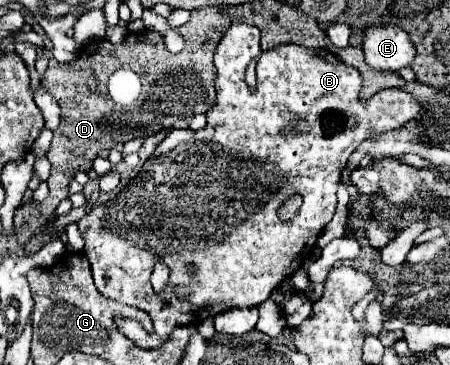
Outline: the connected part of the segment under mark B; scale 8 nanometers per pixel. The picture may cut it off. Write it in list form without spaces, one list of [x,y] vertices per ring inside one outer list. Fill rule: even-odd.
[[[232,24],[226,32],[226,36],[220,40],[220,46],[216,48],[216,54],[214,54],[214,64],[216,64],[216,90],[218,90],[218,96],[216,96],[216,106],[212,110],[208,110],[208,126],[204,130],[196,130],[196,132],[168,132],[168,136],[158,144],[156,152],[152,154],[152,158],[146,160],[146,164],[142,166],[140,174],[126,186],[120,190],[118,196],[114,196],[112,200],[100,204],[100,206],[94,206],[80,222],[80,234],[82,238],[86,240],[86,246],[84,246],[84,254],[86,258],[90,260],[92,264],[92,272],[94,272],[94,284],[96,288],[100,290],[102,296],[106,298],[112,298],[112,300],[118,300],[122,304],[130,304],[130,306],[136,306],[136,308],[142,308],[146,310],[150,316],[152,316],[152,322],[154,322],[154,331],[148,336],[148,342],[144,344],[146,348],[158,348],[160,347],[166,338],[170,336],[172,328],[176,328],[176,324],[200,324],[204,318],[208,316],[216,316],[224,310],[230,310],[230,308],[236,308],[236,306],[246,306],[246,308],[254,308],[258,304],[262,304],[264,300],[270,298],[272,290],[278,288],[288,276],[292,276],[306,260],[308,256],[312,254],[312,248],[316,246],[316,240],[318,236],[322,234],[324,226],[332,220],[334,216],[334,210],[336,210],[336,184],[338,184],[338,178],[340,178],[340,172],[342,168],[346,166],[350,154],[358,148],[358,144],[362,140],[366,140],[368,136],[372,134],[378,134],[378,132],[388,132],[388,130],[394,130],[394,128],[400,128],[404,126],[406,122],[410,122],[412,118],[416,118],[416,114],[420,112],[420,102],[406,90],[400,90],[400,88],[388,88],[388,90],[380,90],[376,92],[368,104],[360,104],[358,102],[358,92],[360,92],[360,86],[362,86],[362,80],[360,80],[360,74],[356,68],[350,68],[346,66],[344,62],[340,62],[336,56],[328,54],[328,50],[322,50],[322,48],[304,48],[304,46],[296,46],[296,44],[282,44],[282,46],[276,46],[272,50],[262,50],[258,48],[256,54],[250,54],[248,58],[244,56],[244,62],[242,62],[242,68],[238,70],[236,66],[236,30],[252,30],[250,26],[246,24]],[[250,60],[256,60],[256,76],[258,76],[258,82],[256,82],[256,90],[252,94],[250,86],[246,84],[244,80],[244,66],[250,62]],[[290,194],[300,194],[304,196],[304,204],[298,212],[298,216],[292,220],[292,222],[282,222],[276,214],[278,206],[290,196]],[[158,260],[164,260],[168,266],[170,266],[170,286],[168,290],[164,292],[154,292],[152,290],[152,284],[150,284],[150,274],[152,274],[152,268]],[[192,262],[196,266],[196,274],[194,278],[188,276],[186,272],[186,264]],[[180,284],[186,284],[190,288],[190,296],[186,298],[178,298],[174,288],[180,286]]]

